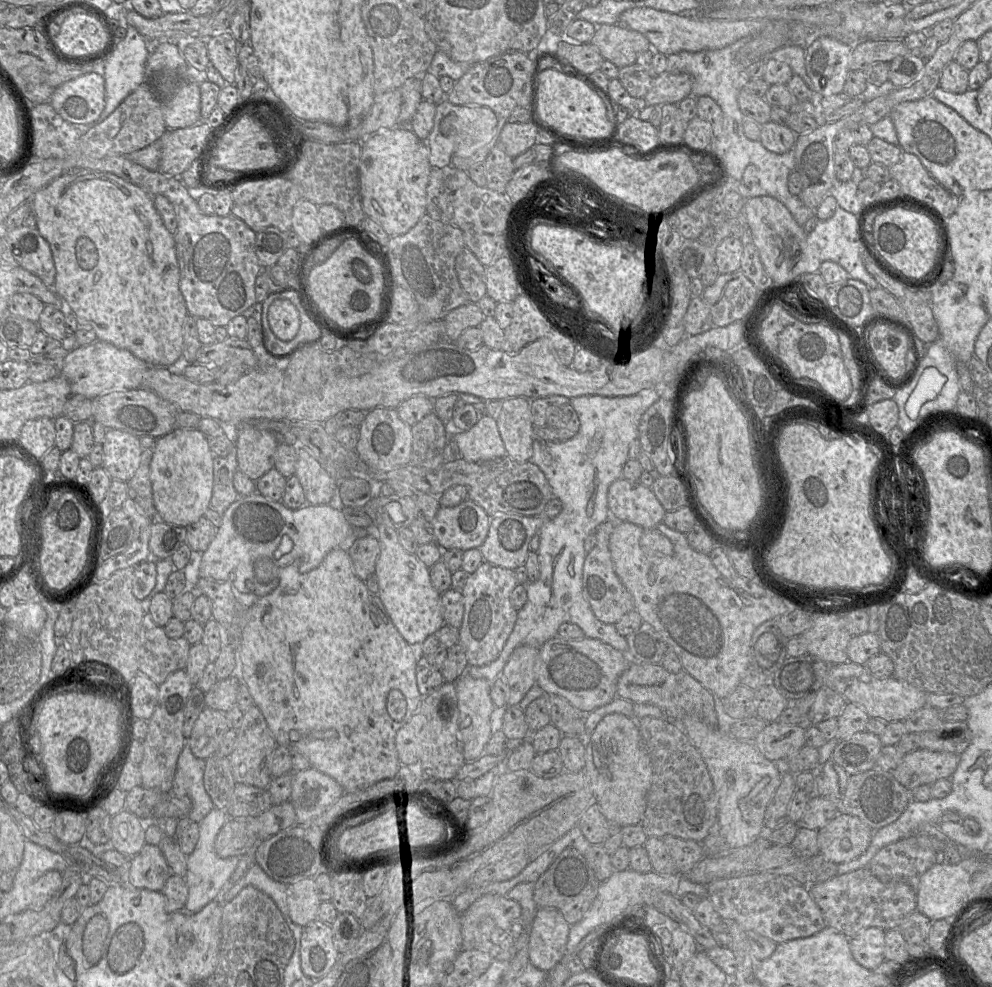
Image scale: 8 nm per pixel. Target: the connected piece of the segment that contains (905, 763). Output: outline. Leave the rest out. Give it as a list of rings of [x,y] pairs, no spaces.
[[[917,749],[905,754],[902,762],[892,772],[894,778],[906,789],[913,790],[923,784],[950,778],[959,762],[959,755]]]

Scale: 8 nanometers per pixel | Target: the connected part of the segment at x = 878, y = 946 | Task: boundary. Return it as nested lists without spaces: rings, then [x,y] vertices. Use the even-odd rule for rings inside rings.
[[[869,927],[850,938],[850,951],[856,962],[874,970],[885,961],[885,935],[885,930]]]

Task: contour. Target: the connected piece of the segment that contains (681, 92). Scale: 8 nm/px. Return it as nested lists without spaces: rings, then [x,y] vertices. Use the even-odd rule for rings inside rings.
[[[664,72],[653,77],[644,100],[650,106],[678,104],[691,95],[691,91],[692,78],[688,74]]]

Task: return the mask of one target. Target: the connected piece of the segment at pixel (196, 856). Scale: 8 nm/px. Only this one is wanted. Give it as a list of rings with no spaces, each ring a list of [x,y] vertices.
[[[213,808],[198,823],[199,838],[193,852],[187,856],[185,881],[188,886],[188,898],[185,908],[193,913],[201,911],[207,904],[215,901],[226,885],[230,883],[240,858],[237,856],[220,858],[215,852],[215,840],[219,830],[229,819],[226,810]]]

